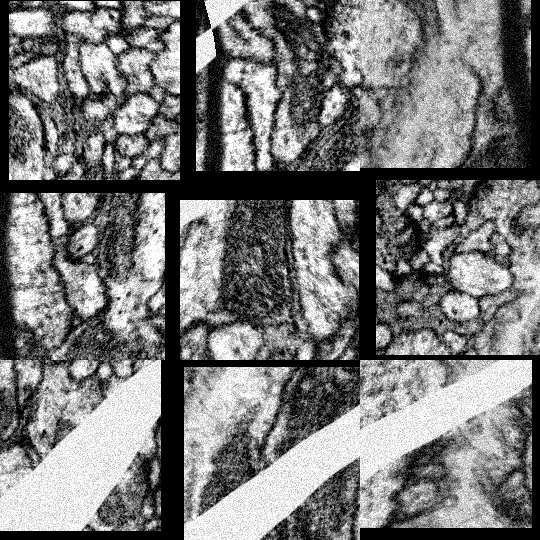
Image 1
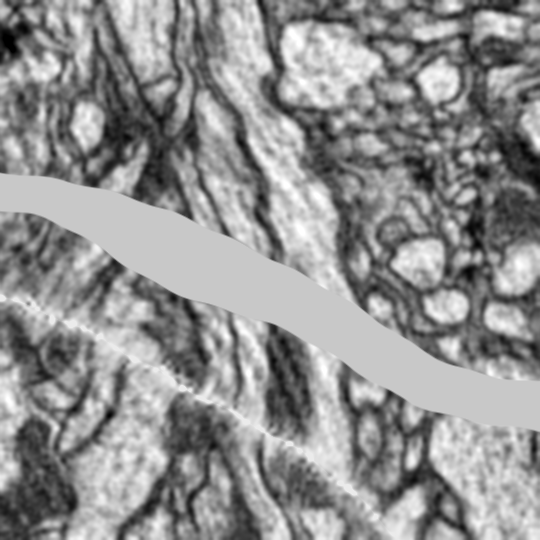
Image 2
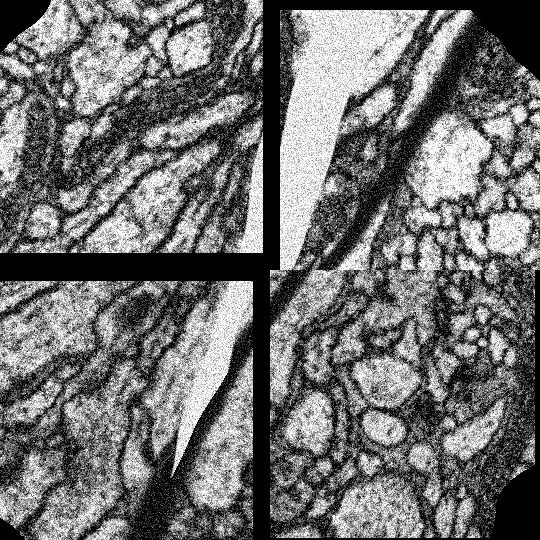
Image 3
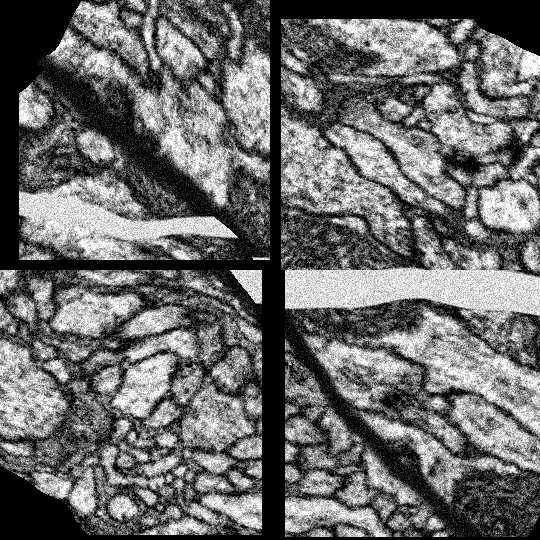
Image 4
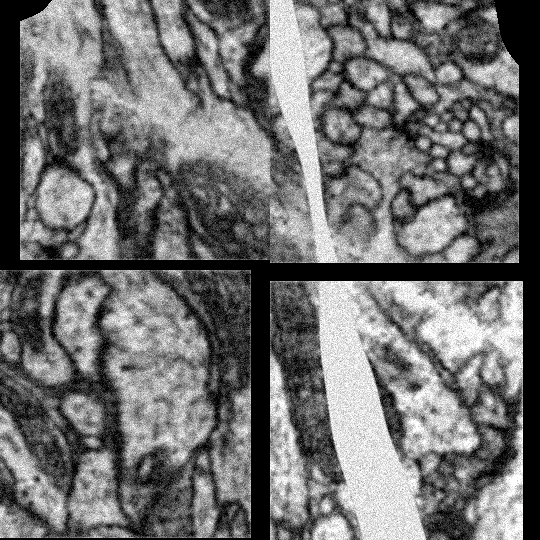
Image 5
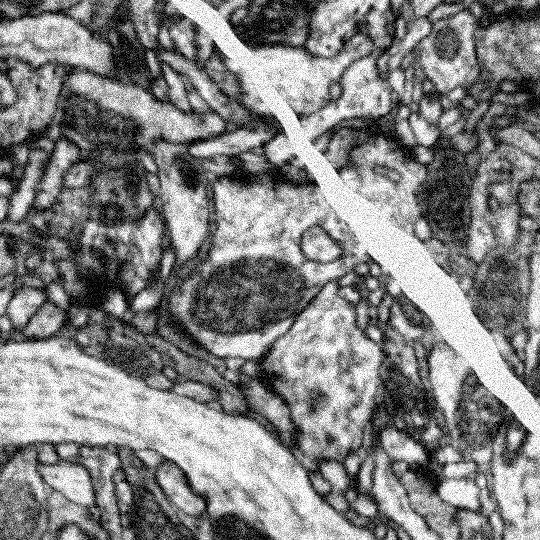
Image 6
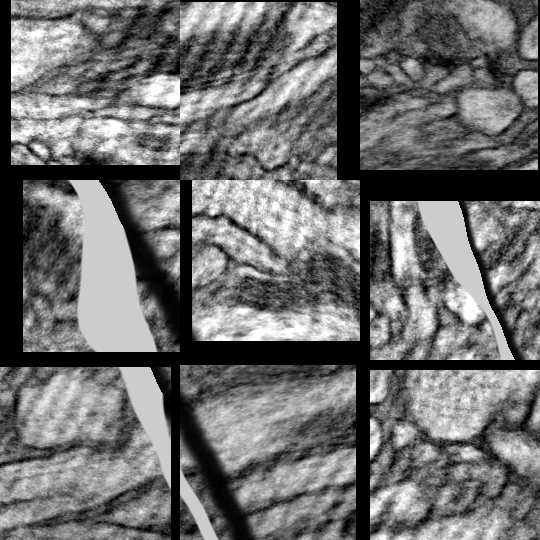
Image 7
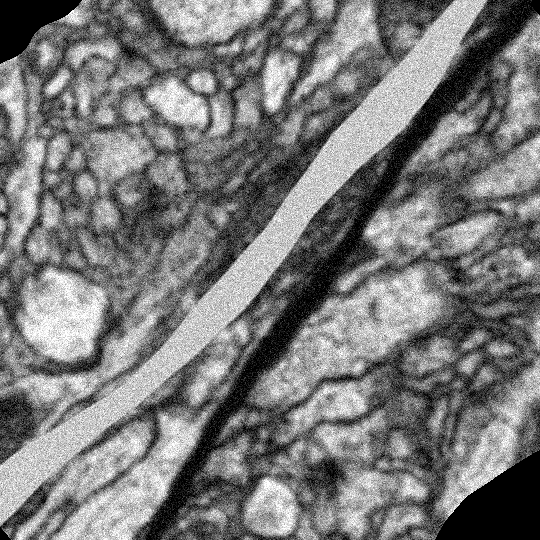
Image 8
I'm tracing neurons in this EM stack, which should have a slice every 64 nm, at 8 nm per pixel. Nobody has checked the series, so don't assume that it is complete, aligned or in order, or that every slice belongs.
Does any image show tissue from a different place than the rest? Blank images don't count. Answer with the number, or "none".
6

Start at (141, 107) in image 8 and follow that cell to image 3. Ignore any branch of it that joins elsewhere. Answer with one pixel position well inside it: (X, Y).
(406, 349)

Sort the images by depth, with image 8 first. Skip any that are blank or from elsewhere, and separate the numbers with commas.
8, 4, 5, 1, 3, 7, 2

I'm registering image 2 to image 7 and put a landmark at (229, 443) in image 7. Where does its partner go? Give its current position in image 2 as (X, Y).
(296, 220)

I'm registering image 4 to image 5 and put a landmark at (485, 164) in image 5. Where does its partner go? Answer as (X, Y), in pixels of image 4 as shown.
(132, 459)

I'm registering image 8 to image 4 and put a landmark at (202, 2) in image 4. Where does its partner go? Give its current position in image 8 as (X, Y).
(514, 269)

